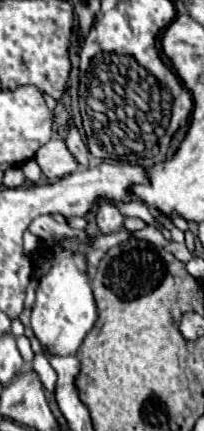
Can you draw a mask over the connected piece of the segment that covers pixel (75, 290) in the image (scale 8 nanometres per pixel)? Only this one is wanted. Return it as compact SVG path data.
M60 249L54 257L52 269L40 279L36 291L36 305L32 309L32 331L40 345L50 355L74 355L84 337L96 323L96 303L86 273L86 253L68 253Z

